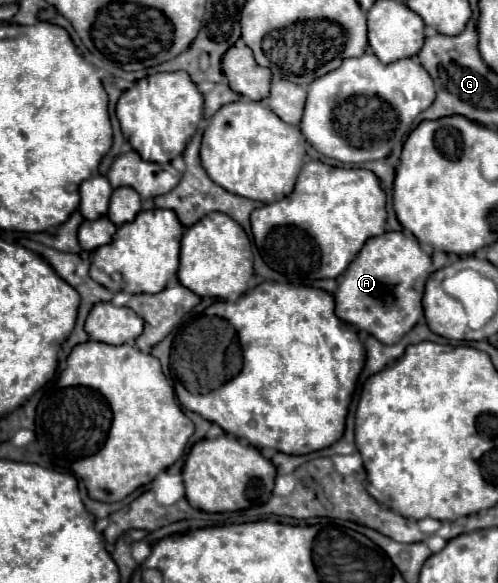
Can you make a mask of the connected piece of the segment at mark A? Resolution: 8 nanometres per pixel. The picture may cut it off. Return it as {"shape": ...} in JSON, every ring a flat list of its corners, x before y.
{"shape":[[390,231,380,237,372,237,366,241,366,245,358,253,358,257,348,265,346,273,338,281,338,291,334,293,336,315,362,331,368,331,380,343,394,345,424,317,422,295,424,295,424,283,430,273,434,273,432,259,430,259,430,255,426,255,420,249,420,245,414,237,408,237,398,231]]}

